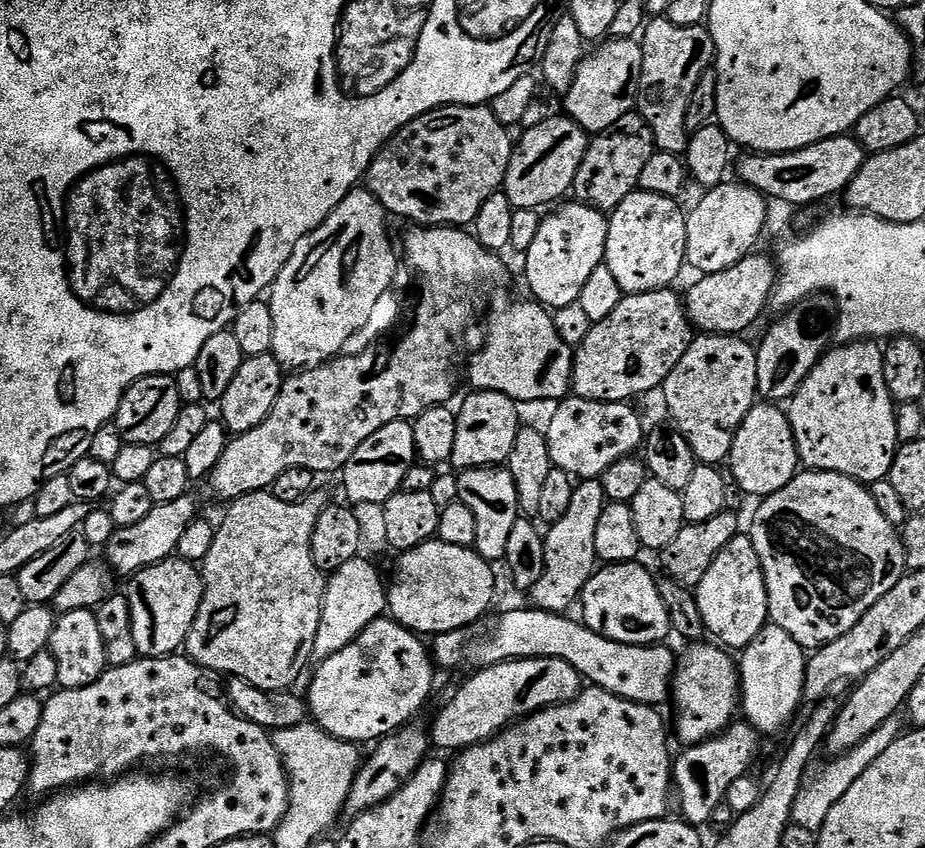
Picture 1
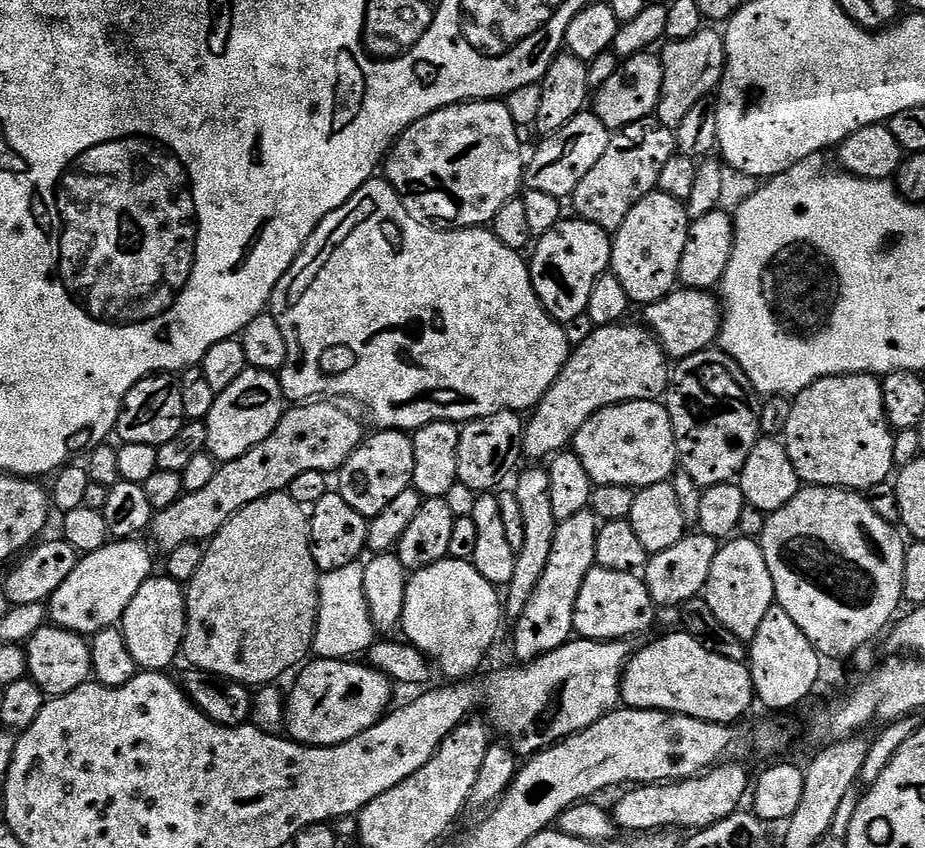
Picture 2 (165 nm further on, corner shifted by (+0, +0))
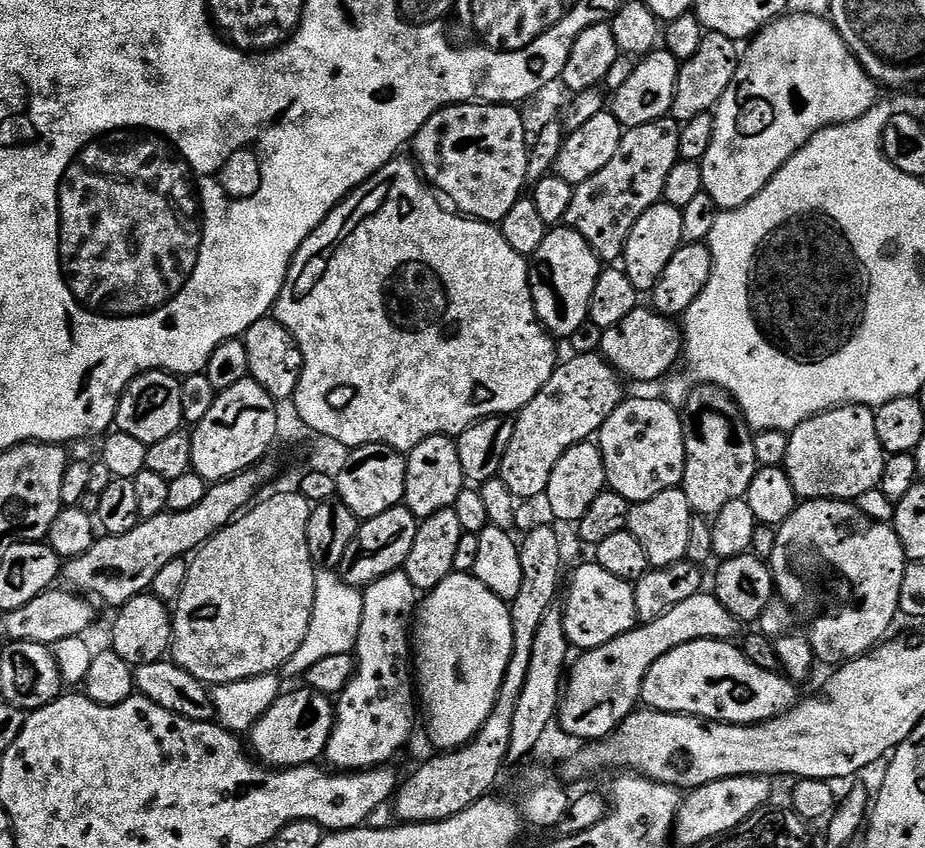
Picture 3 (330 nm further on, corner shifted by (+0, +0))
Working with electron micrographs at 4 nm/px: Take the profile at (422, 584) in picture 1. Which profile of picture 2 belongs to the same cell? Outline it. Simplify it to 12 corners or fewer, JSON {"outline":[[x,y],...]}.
{"outline":[[467,560],[415,569],[400,628],[447,679],[480,668],[502,596]]}

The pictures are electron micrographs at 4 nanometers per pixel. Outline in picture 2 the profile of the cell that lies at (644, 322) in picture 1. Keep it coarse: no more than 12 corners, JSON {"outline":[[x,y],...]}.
{"outline":[[607,324],[571,349],[524,425],[529,461],[596,412],[659,401],[670,361],[647,327]]}

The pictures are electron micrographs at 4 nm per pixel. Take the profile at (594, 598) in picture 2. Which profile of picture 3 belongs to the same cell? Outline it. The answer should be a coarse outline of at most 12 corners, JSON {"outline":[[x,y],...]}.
{"outline":[[594,562],[567,581],[564,629],[576,650],[636,627],[634,587]]}

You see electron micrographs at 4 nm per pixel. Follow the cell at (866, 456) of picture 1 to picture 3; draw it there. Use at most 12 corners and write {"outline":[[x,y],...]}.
{"outline":[[867,404],[820,412],[788,433],[797,497],[875,489],[886,453]]}

